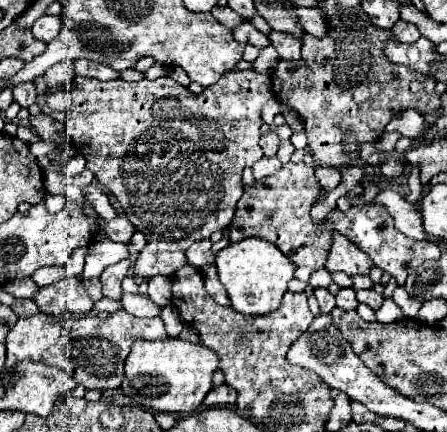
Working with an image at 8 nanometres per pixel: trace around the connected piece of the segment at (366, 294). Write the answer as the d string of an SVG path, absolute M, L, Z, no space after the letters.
M356 290L356 296L358 296L358 302L368 304L372 310L378 310L384 302L382 294L376 292L376 290Z

